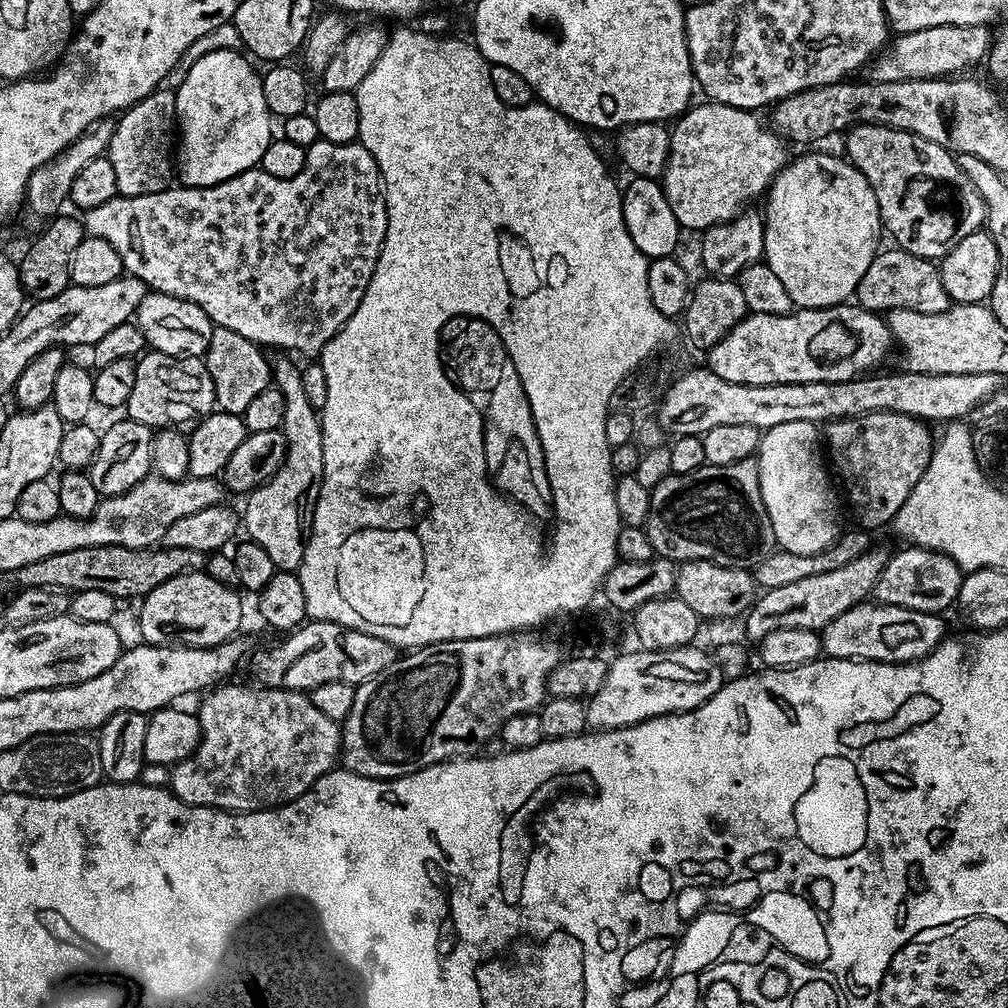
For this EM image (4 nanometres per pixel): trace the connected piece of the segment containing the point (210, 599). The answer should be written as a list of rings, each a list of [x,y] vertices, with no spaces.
[[[203,570],[183,572],[150,590],[140,608],[140,632],[146,644],[182,644],[213,648],[233,639],[244,620],[241,593],[233,585],[210,578]]]

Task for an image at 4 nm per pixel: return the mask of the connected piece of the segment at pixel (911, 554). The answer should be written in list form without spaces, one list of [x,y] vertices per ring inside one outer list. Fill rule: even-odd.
[[[904,546],[901,552],[889,555],[882,574],[872,590],[877,604],[902,606],[906,610],[943,613],[943,608],[952,608],[958,598],[962,573],[960,568],[946,554],[929,548]]]

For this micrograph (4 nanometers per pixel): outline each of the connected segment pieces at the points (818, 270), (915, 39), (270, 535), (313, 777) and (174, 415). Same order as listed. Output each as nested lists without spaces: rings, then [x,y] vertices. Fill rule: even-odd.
[[[808,152],[789,159],[766,193],[764,260],[786,286],[796,308],[845,303],[881,247],[878,197],[851,160],[840,156]]]
[[[930,26],[926,30],[901,32],[884,45],[866,65],[867,79],[874,84],[934,80],[964,74],[967,68],[983,61],[992,45],[993,33],[982,26]]]
[[[276,354],[270,360],[271,379],[286,402],[282,425],[286,438],[286,458],[282,466],[278,466],[274,478],[247,493],[244,512],[242,508],[242,528],[248,531],[247,539],[262,546],[266,554],[270,554],[274,566],[282,572],[296,572],[306,554],[308,536],[312,532],[312,515],[316,509],[320,483],[324,480],[320,413],[317,408],[310,406],[310,398],[306,398],[301,365],[296,365],[291,359],[295,360],[288,354]]]
[[[221,683],[203,697],[205,700],[198,709],[198,746],[182,762],[171,765],[170,791],[178,799],[187,804],[221,808],[223,812],[261,812],[264,808],[276,808],[306,794],[318,778],[337,767],[342,756],[341,725],[326,718],[326,714],[314,706],[311,695],[294,692],[291,688],[232,683]]]
[[[148,350],[136,360],[134,390],[130,390],[126,405],[127,419],[142,422],[153,430],[175,428],[199,422],[215,408],[214,382],[201,357],[171,356]]]

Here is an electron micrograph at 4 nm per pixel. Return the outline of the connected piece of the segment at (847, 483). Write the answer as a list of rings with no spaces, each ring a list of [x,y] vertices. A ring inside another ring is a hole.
[[[871,412],[858,416],[854,420],[834,420],[823,429],[822,440],[826,445],[827,455],[833,469],[840,471],[844,479],[844,488],[848,491],[846,504],[852,507],[861,529],[873,530],[883,524],[891,525],[896,519],[898,510],[910,498],[910,490],[918,482],[928,464],[929,455],[934,447],[933,441],[928,441],[929,425],[923,420],[915,420],[913,416],[897,412]]]

